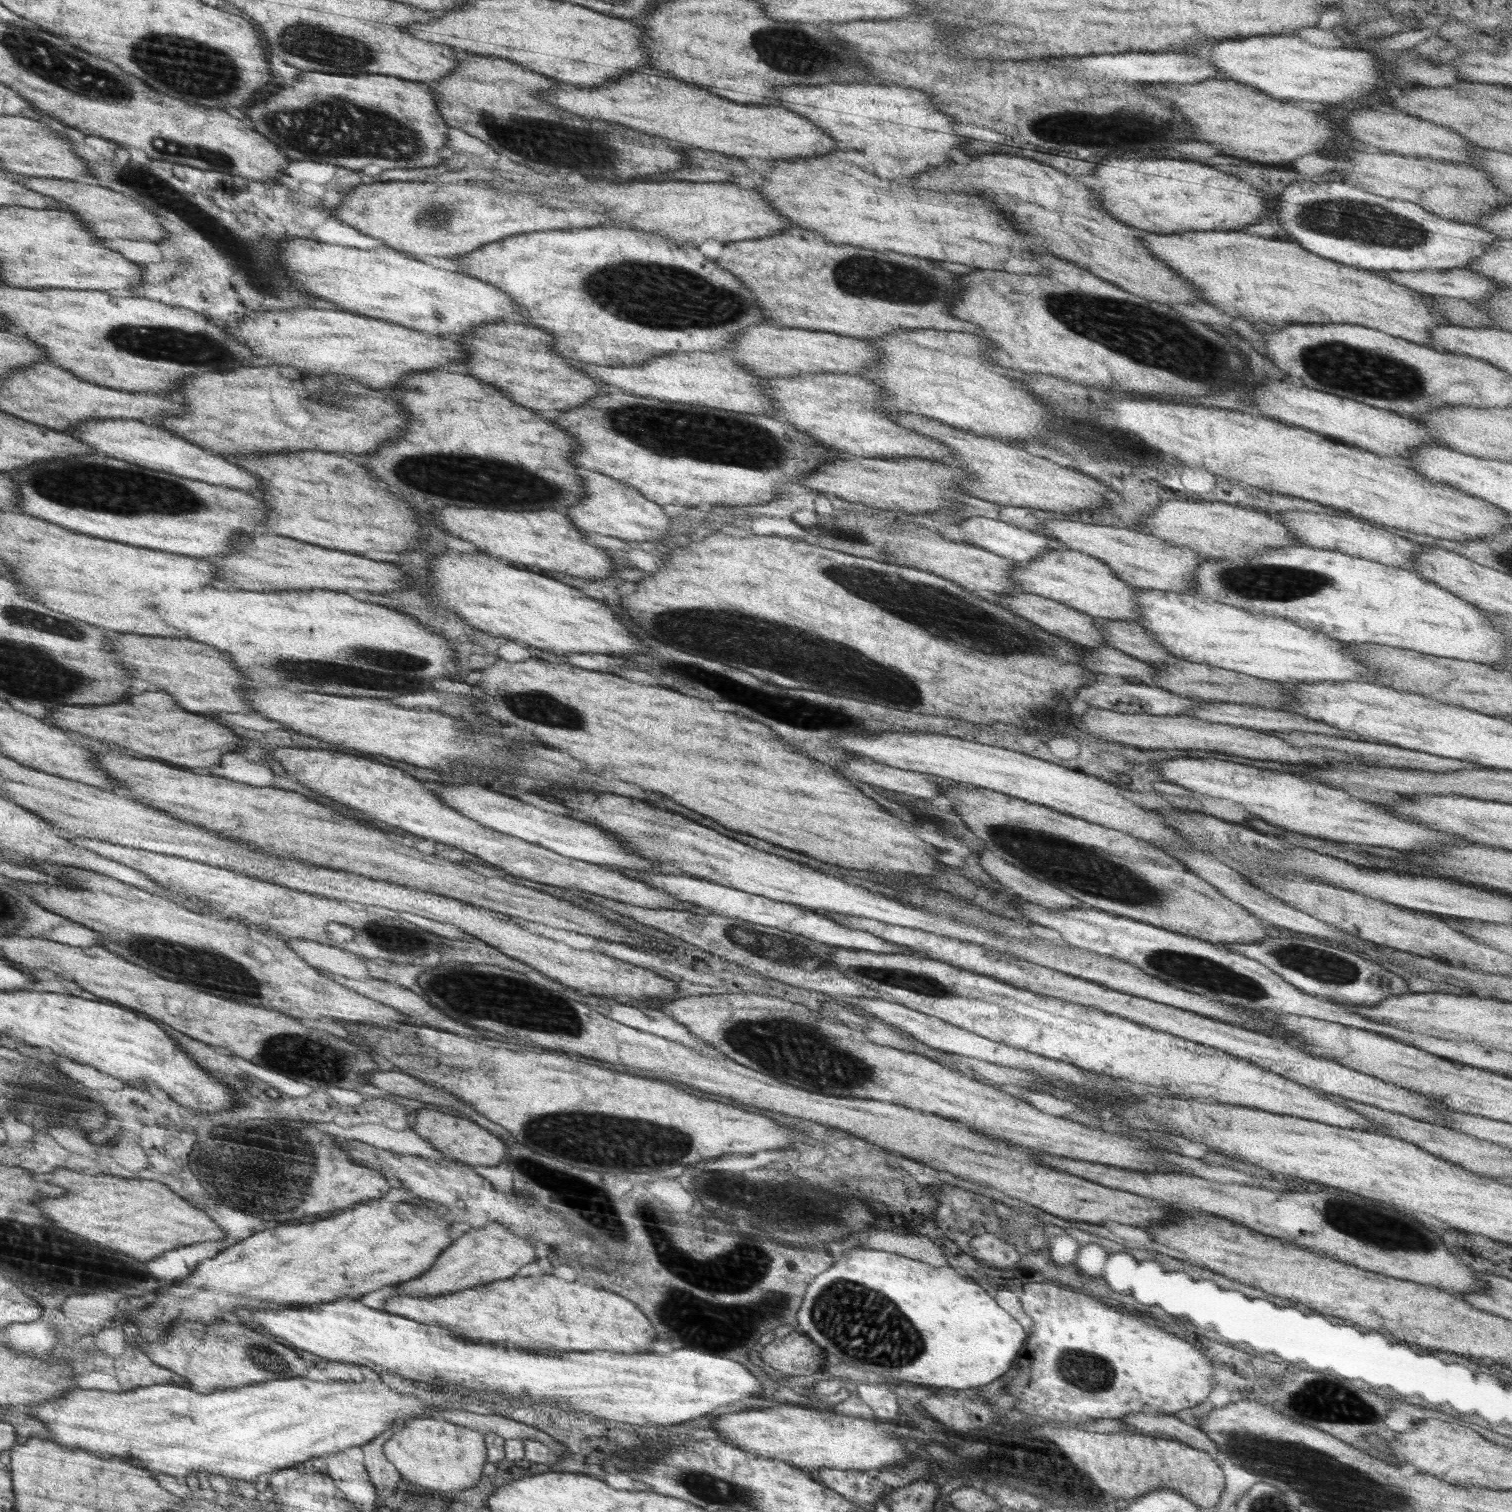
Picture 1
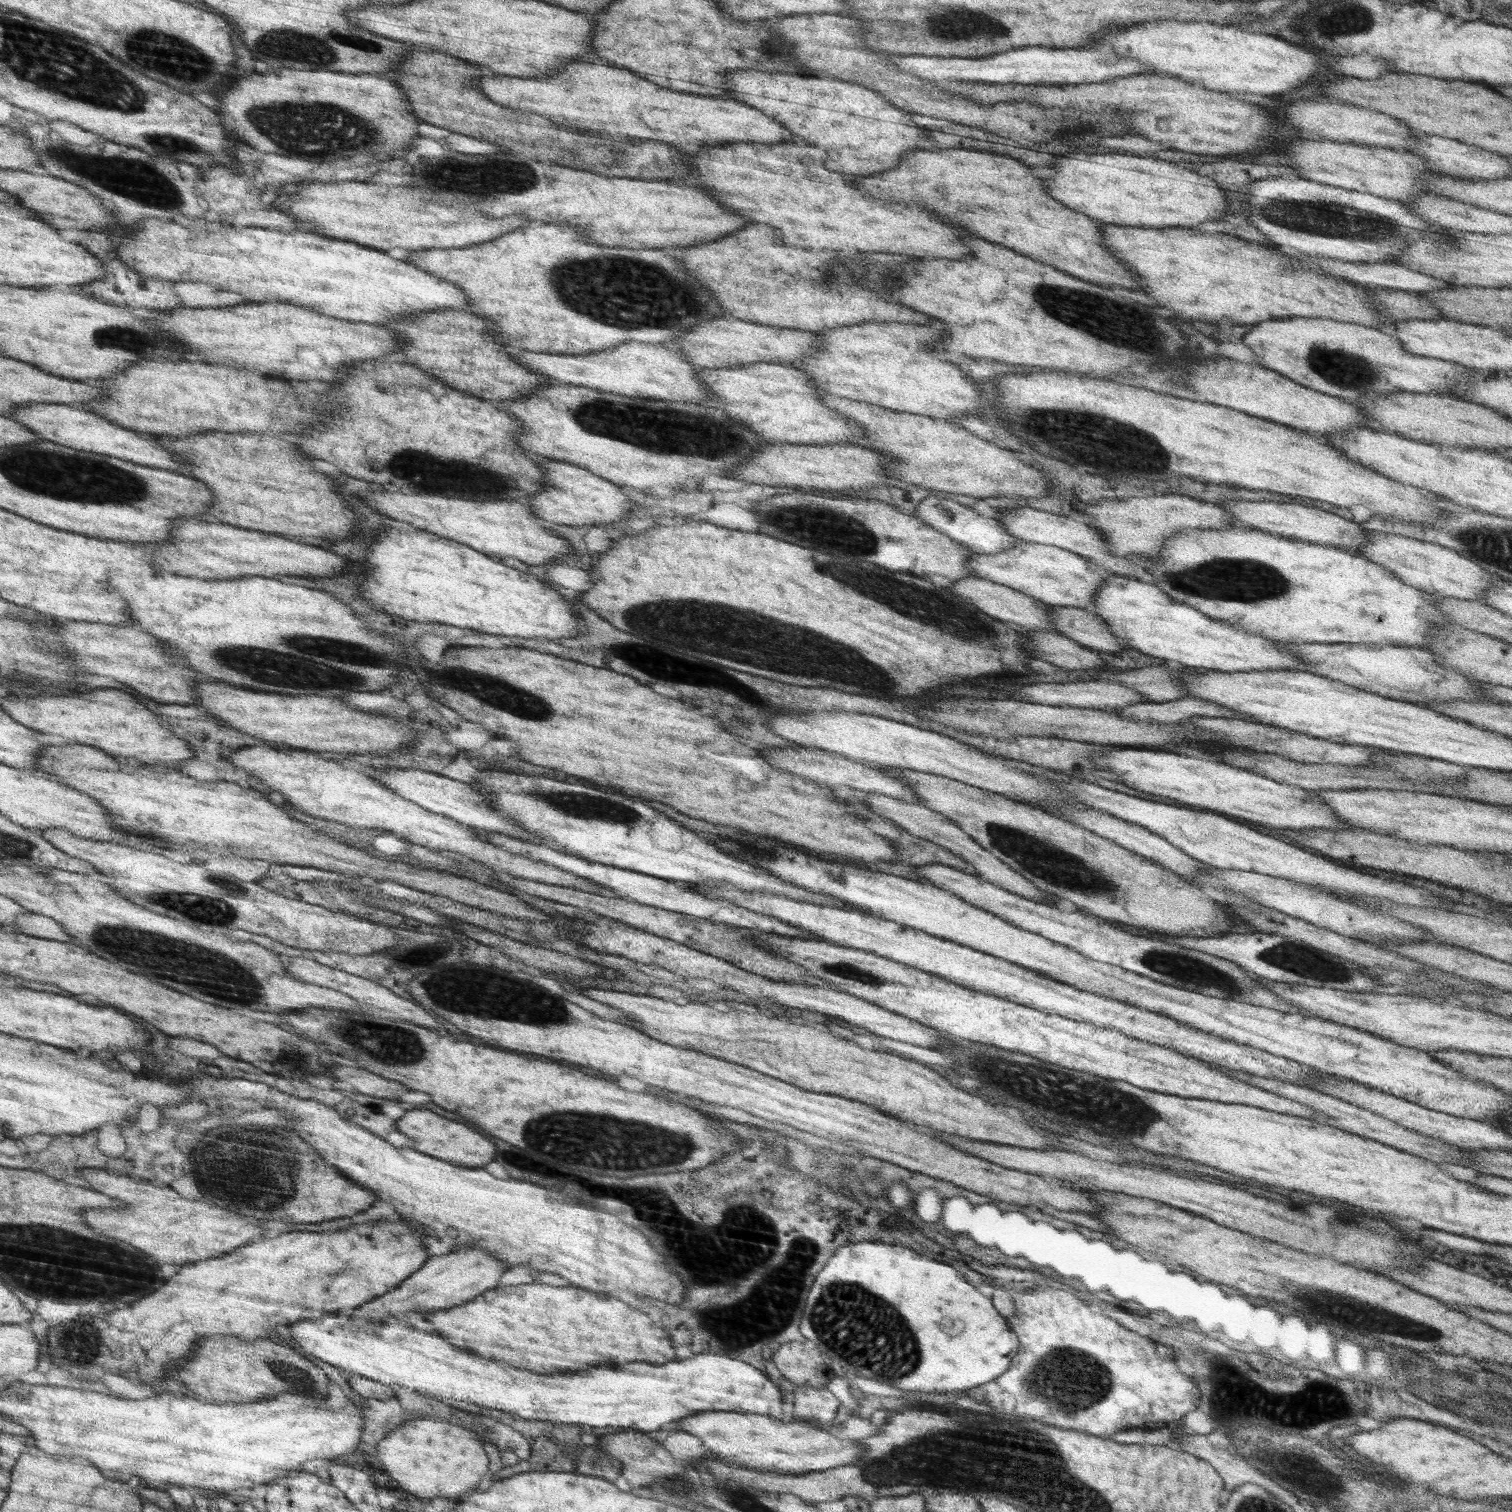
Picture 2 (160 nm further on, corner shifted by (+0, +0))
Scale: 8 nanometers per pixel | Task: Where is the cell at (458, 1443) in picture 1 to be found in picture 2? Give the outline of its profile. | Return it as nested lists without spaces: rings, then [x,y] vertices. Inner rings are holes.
[[[420,1418],[403,1422],[392,1427],[375,1449],[383,1470],[404,1490],[425,1499],[458,1497],[476,1490],[488,1472],[488,1458],[474,1432],[446,1420]]]

